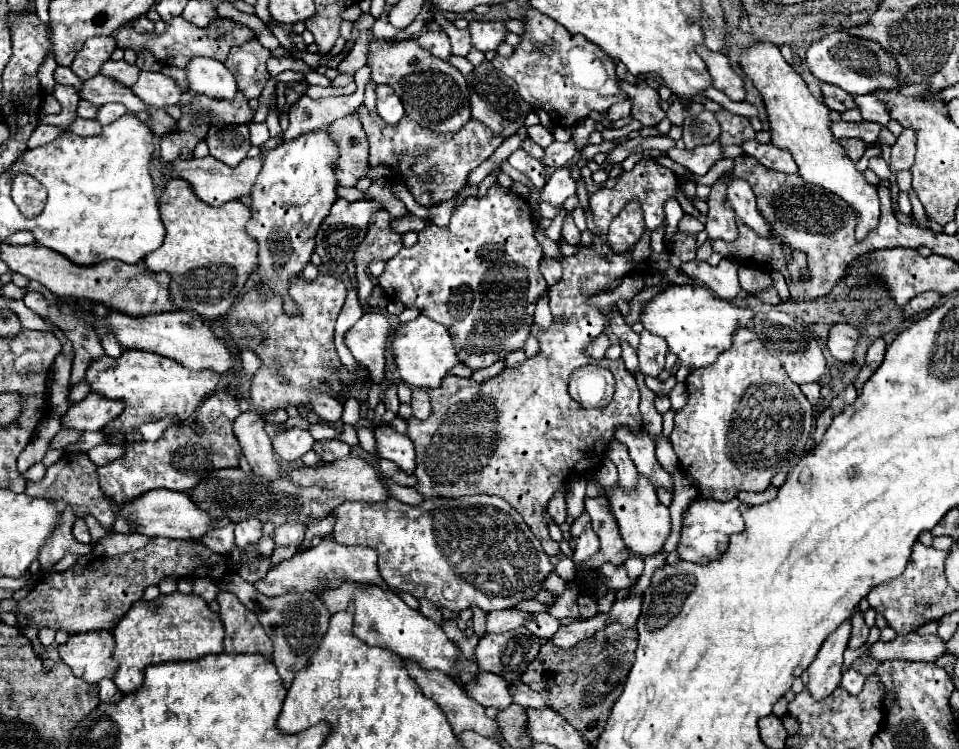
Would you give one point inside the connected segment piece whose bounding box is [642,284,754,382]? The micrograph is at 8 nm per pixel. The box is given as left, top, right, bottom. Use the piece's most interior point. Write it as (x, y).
(697, 325)

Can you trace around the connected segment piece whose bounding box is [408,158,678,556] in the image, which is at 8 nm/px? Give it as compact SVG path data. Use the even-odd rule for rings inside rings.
M642 158L630 172L618 176L614 188L602 188L590 196L590 208L600 234L592 236L590 246L578 246L574 256L562 258L562 278L550 286L552 326L534 328L540 352L528 358L522 366L504 368L498 376L484 382L448 374L442 386L430 390L432 414L426 420L408 420L408 438L416 448L418 484L414 486L424 496L460 498L472 494L492 494L506 498L524 522L534 530L548 556L560 552L548 532L538 532L544 526L542 510L550 498L566 484L572 474L596 470L606 458L606 448L616 440L614 432L622 426L636 432L642 428L638 410L640 392L636 378L624 368L622 360L592 360L586 354L588 344L604 332L610 316L588 304L592 296L608 290L616 280L624 278L638 264L650 262L650 234L664 222L664 202L676 198L678 176L660 166L654 158ZM638 200L644 212L646 232L640 238L638 250L616 256L606 246L606 230L626 202ZM564 314L566 322L558 322ZM584 364L598 364L608 368L616 381L612 402L604 408L578 406L568 394L570 374Z

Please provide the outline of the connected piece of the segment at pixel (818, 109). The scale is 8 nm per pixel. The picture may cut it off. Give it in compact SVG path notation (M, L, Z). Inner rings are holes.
M758 42L750 46L742 58L740 66L744 74L754 82L758 92L764 98L768 120L770 120L770 134L772 134L772 144L776 148L786 148L790 150L792 158L798 164L798 174L810 182L810 184L820 184L822 188L830 190L858 214L856 220L856 238L858 242L864 240L876 226L880 218L880 200L876 186L868 184L864 174L856 168L856 164L846 156L844 146L834 138L830 130L830 110L818 102L806 82L800 78L798 72L782 58L780 50L770 44L770 42Z

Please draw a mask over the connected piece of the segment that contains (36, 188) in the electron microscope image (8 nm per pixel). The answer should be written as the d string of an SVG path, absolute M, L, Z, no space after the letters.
M16 174L12 178L12 200L14 200L14 204L18 206L18 210L24 216L34 218L34 216L38 216L44 210L46 190L32 176Z

